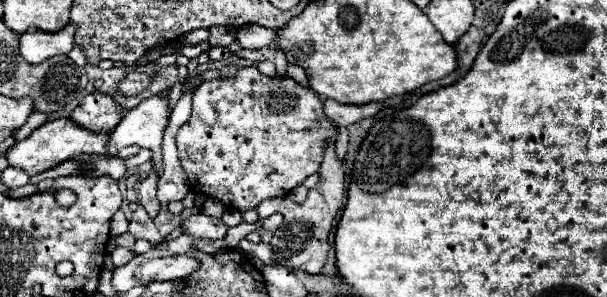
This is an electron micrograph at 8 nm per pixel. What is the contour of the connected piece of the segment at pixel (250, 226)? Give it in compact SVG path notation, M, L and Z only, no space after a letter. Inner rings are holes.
M258 219L256 223L246 223L246 221L242 221L240 225L236 225L236 227L230 227L228 229L228 235L226 235L226 241L228 241L228 245L230 247L236 247L236 243L240 241L240 239L244 239L248 233L252 233L252 231L258 231L262 227L262 219Z

